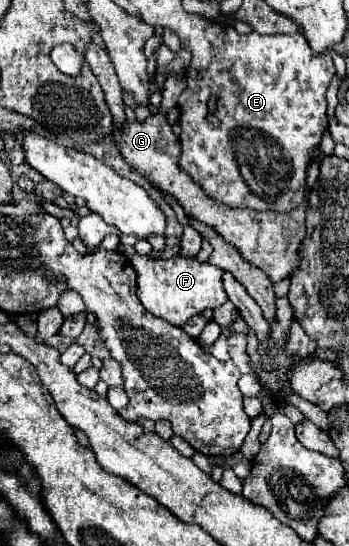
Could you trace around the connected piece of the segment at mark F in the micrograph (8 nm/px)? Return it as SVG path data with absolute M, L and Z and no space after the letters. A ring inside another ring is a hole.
M133 255L131 265L137 271L137 297L143 307L159 319L169 321L175 327L183 327L191 317L201 315L205 309L215 309L227 301L223 291L223 271L211 263L199 263L189 257L171 257L167 261L151 255Z

